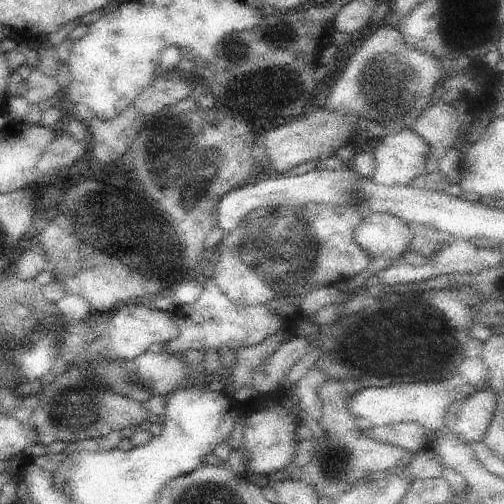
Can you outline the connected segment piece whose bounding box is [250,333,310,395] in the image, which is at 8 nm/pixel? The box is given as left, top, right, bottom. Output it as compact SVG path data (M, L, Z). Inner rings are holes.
M305 333L289 339L269 356L258 368L256 376L250 385L258 391L259 395L270 394L279 388L284 374L292 369L292 366L304 358L309 357L310 345L305 338Z

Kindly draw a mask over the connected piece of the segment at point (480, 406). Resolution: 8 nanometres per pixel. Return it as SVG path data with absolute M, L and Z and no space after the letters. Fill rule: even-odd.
M489 385L470 396L458 412L452 430L464 437L468 444L483 441L495 416L498 398Z

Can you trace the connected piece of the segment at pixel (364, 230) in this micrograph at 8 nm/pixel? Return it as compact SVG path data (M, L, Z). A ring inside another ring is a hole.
M370 212L356 230L355 240L372 260L368 269L354 280L354 286L360 286L400 261L410 249L412 234L409 225L395 215Z

